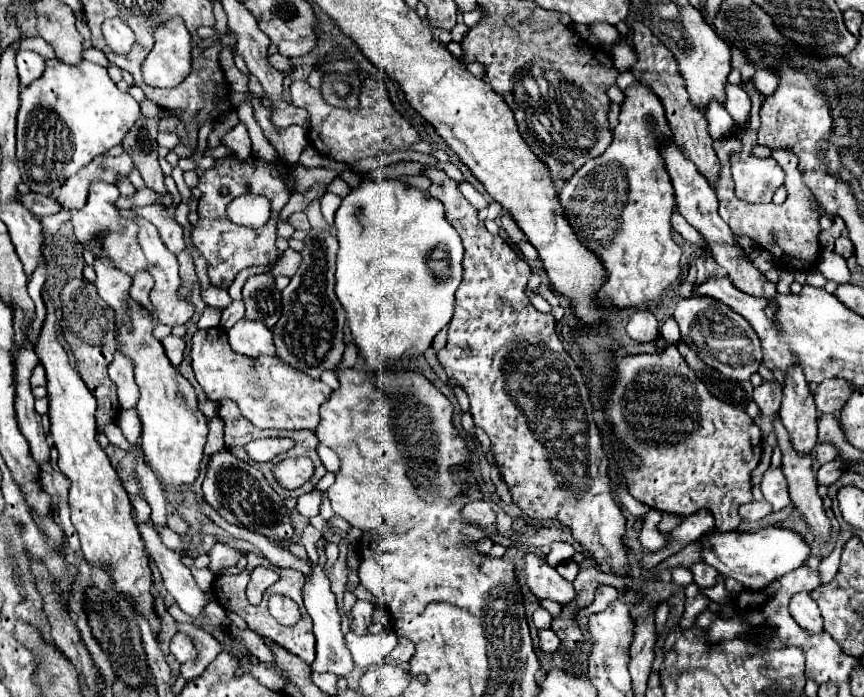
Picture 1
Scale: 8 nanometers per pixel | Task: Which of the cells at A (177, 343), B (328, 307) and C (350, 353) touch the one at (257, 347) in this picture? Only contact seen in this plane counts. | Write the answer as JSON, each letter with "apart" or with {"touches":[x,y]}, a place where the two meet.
{"A":"apart","B":{"touches":[272,341]},"C":"apart"}

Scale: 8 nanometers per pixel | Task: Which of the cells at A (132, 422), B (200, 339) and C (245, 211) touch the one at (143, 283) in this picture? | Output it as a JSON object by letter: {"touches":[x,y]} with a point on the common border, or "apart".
{"A":"apart","B":"apart","C":"apart"}

